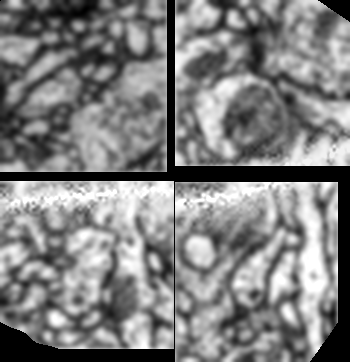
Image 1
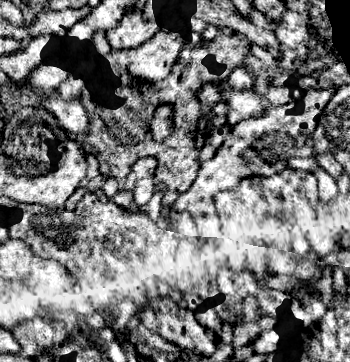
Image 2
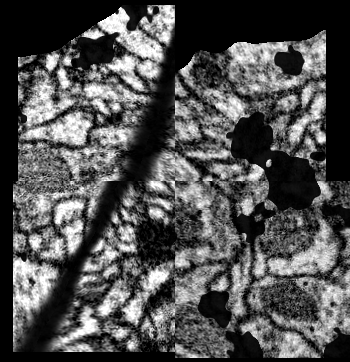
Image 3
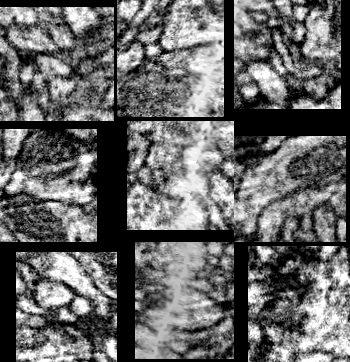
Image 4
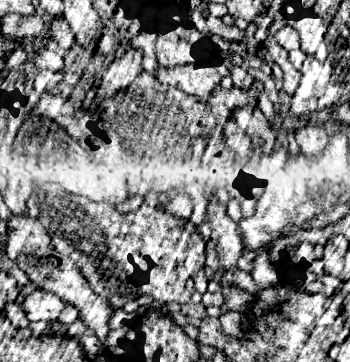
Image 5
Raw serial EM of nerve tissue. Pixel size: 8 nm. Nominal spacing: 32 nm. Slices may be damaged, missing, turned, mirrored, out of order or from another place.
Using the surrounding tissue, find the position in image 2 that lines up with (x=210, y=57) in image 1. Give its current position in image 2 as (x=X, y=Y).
(x=43, y=231)

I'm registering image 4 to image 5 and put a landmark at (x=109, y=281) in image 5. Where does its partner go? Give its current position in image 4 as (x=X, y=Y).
(x=112, y=280)

